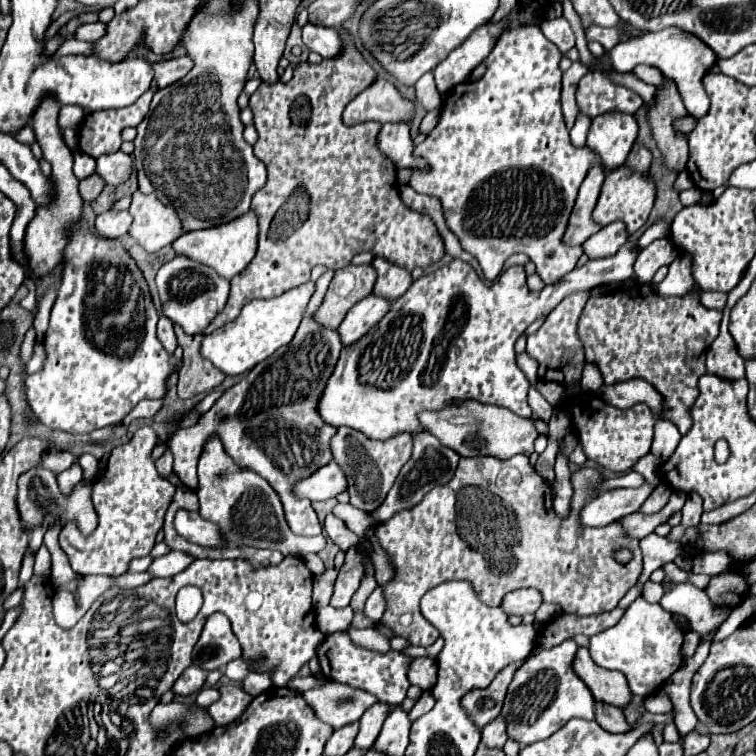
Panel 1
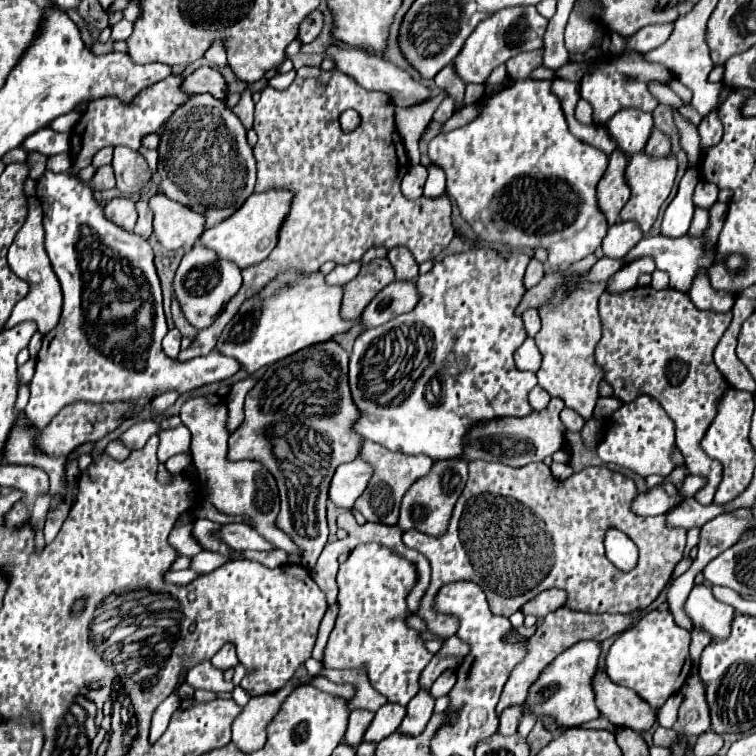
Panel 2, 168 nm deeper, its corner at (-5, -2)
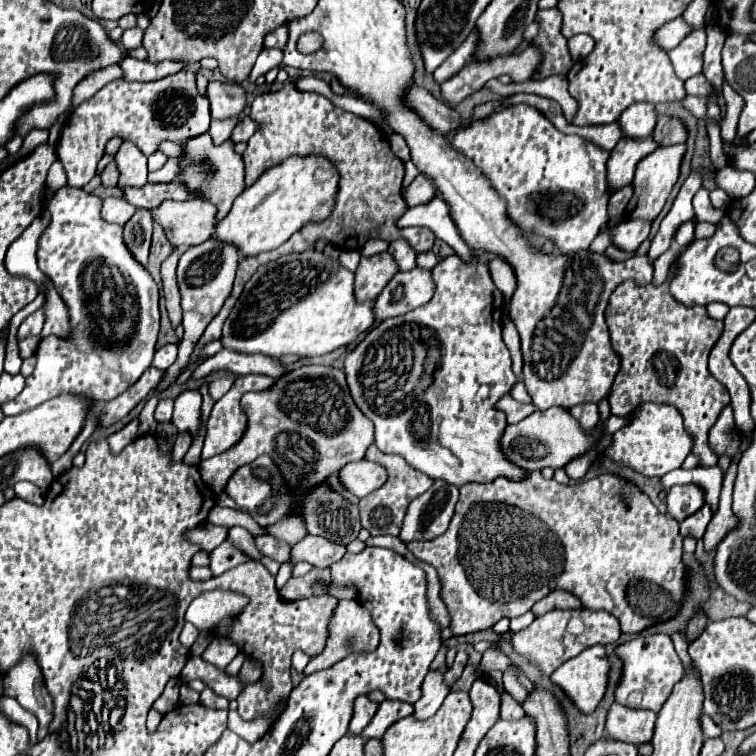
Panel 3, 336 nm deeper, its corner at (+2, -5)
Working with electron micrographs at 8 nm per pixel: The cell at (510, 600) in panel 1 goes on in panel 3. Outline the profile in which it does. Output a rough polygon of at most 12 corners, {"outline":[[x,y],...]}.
{"outline":[[553,590],[535,602],[531,612],[543,616],[551,610],[573,610],[581,602],[573,594]]}

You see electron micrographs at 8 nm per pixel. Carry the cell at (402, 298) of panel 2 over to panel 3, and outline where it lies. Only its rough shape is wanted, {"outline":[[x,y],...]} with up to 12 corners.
{"outline":[[431,270],[397,272],[375,300],[375,322],[433,296]]}

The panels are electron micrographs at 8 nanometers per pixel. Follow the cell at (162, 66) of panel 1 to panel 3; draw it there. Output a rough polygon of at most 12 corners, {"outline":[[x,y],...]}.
{"outline":[[213,80],[207,98],[213,118],[239,116],[245,90]]}

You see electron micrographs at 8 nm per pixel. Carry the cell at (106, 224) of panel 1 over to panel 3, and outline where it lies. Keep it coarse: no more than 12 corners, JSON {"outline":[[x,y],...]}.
{"outline":[[105,198],[101,218],[119,226],[133,216],[135,206],[123,198]]}

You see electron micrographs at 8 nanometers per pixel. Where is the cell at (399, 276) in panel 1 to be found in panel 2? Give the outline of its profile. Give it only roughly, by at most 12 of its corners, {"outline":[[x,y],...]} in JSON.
{"outline":[[406,247],[388,251],[396,279],[412,281],[418,263]]}

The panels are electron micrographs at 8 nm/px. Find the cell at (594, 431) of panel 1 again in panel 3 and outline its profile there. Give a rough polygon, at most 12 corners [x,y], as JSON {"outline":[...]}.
{"outline":[[643,402],[605,456],[649,478],[681,468],[691,436],[671,404]]}

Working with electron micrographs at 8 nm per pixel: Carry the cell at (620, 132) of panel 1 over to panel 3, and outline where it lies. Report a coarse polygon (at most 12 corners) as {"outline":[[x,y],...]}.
{"outline":[[633,104],[619,122],[625,138],[649,138],[657,122],[653,104]]}

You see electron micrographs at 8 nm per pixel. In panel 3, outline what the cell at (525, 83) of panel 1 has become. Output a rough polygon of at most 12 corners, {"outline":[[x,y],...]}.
{"outline":[[513,104],[451,146],[561,254],[607,224],[609,152]]}

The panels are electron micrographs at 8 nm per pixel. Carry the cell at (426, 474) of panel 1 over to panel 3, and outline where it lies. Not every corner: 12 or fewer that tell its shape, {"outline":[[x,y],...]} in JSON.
{"outline":[[435,480],[409,502],[399,538],[433,540],[451,522],[457,486]]}

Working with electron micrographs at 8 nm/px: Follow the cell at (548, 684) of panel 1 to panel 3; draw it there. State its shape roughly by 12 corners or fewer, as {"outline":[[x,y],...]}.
{"outline":[[595,644],[559,666],[551,682],[591,714],[609,660]]}

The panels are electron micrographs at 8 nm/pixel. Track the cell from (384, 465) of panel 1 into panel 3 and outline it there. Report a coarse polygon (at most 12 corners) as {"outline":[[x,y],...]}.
{"outline":[[369,446],[387,482],[359,500],[371,536],[399,536],[407,502],[433,478]]}

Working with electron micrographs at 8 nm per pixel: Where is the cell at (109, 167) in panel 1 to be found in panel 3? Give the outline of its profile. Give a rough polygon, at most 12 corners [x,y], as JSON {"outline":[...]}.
{"outline":[[131,142],[115,154],[119,188],[147,184],[147,158]]}

